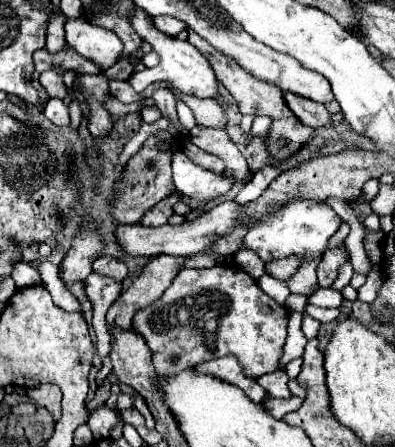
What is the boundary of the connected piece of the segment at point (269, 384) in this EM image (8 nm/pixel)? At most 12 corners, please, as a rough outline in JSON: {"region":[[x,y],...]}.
{"region":[[284,370],[257,379],[275,398],[290,398],[289,377]]}

